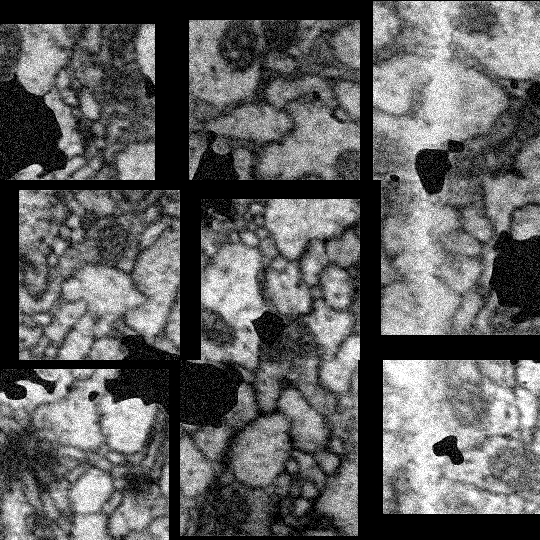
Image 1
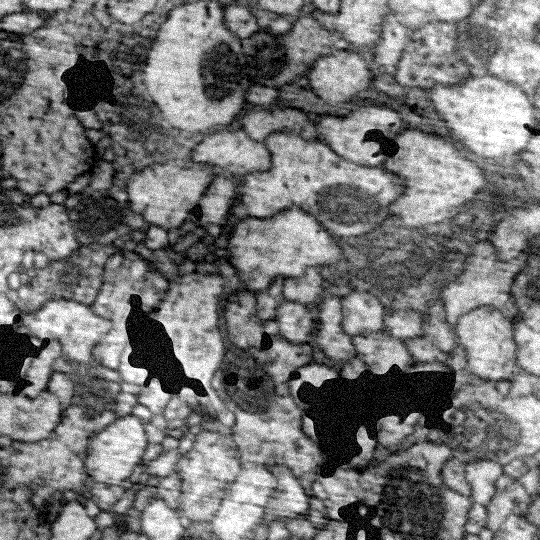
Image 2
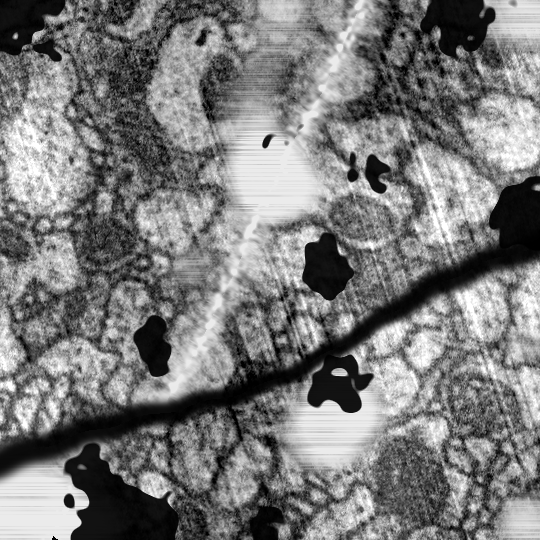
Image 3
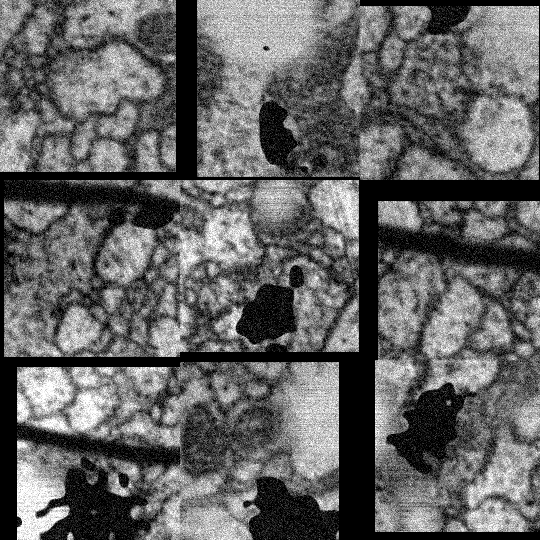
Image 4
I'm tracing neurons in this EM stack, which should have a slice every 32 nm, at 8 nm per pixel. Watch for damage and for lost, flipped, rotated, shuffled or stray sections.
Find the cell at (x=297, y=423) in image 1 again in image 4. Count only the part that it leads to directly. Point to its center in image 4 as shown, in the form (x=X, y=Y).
(x=496, y=335)

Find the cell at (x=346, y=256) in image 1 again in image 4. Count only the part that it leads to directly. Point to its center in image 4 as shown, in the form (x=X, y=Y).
(x=123, y=126)

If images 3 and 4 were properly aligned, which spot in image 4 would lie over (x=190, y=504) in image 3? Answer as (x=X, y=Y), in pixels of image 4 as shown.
(x=395, y=355)

